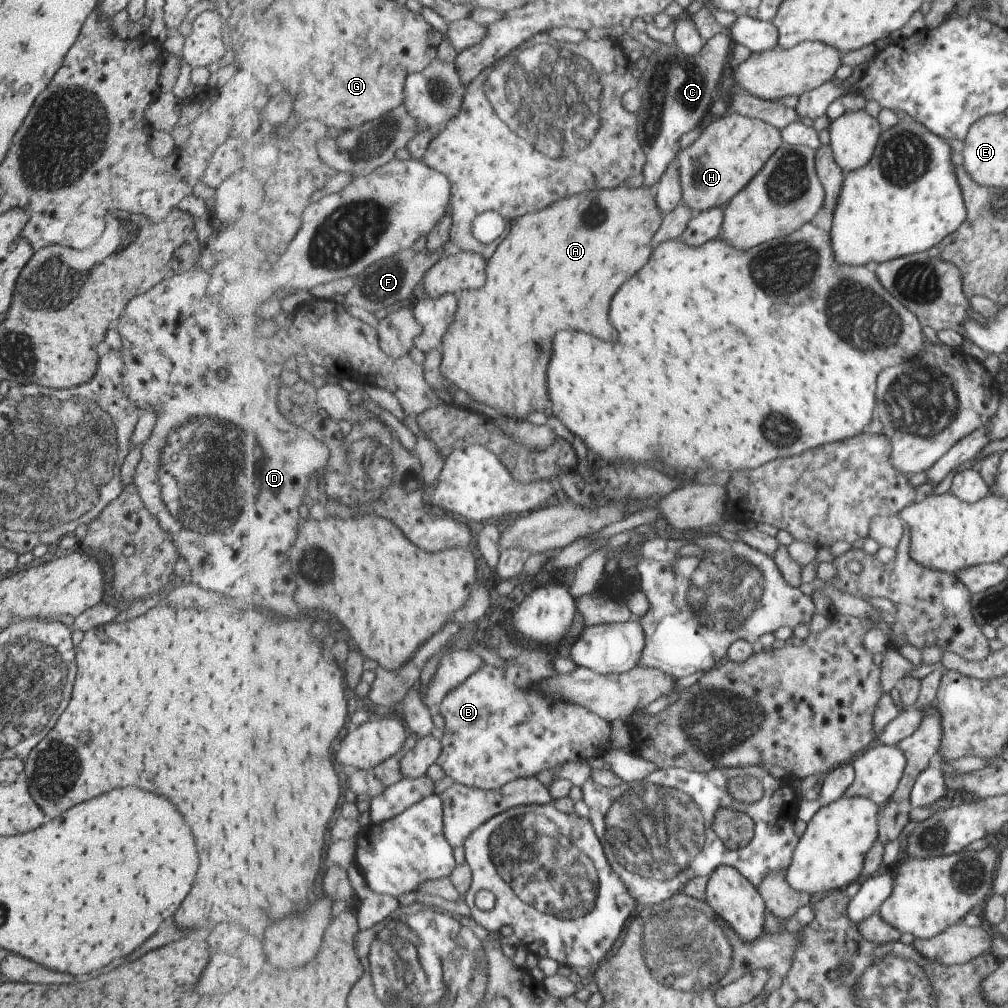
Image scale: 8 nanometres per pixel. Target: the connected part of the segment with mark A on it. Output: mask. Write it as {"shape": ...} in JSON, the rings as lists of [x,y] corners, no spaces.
{"shape":[[[636,182],[632,189],[622,185],[615,190],[593,191],[569,196],[543,212],[521,216],[505,240],[497,243],[497,251],[488,260],[485,287],[459,294],[455,322],[442,345],[441,372],[458,391],[472,401],[493,408],[501,416],[524,421],[529,412],[552,408],[547,386],[547,364],[553,352],[553,338],[559,330],[575,328],[595,334],[607,342],[617,342],[619,332],[609,322],[609,306],[615,292],[635,276],[653,255],[653,238],[664,223],[656,187]]]}

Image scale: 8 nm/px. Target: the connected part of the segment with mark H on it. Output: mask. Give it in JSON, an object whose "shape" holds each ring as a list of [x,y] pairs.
{"shape":[[[739,113],[709,118],[703,124],[699,138],[680,151],[680,173],[684,192],[683,202],[695,213],[726,207],[757,175],[765,163],[780,150],[783,132],[775,125]]]}

